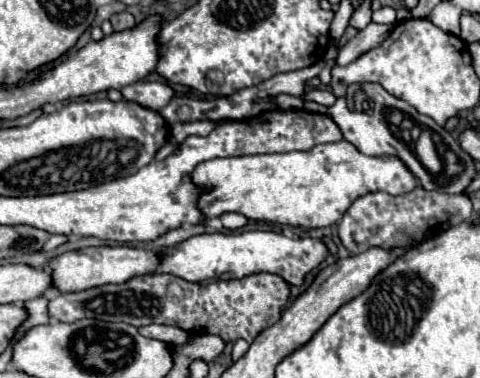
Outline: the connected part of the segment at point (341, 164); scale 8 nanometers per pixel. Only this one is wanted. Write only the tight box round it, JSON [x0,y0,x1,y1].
[193,139,417,229]

